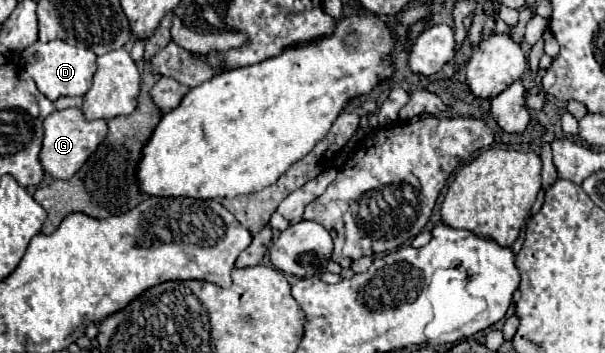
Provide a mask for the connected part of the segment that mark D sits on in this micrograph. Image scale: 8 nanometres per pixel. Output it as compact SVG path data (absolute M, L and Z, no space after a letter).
M35 41L31 47L27 47L23 51L23 61L25 61L25 71L27 75L35 81L37 89L49 99L49 101L57 101L63 95L71 95L71 97L83 97L87 93L87 89L91 87L93 75L97 71L95 65L95 53L89 49L81 49L75 45L69 45L65 41L49 41L49 43L41 43Z

